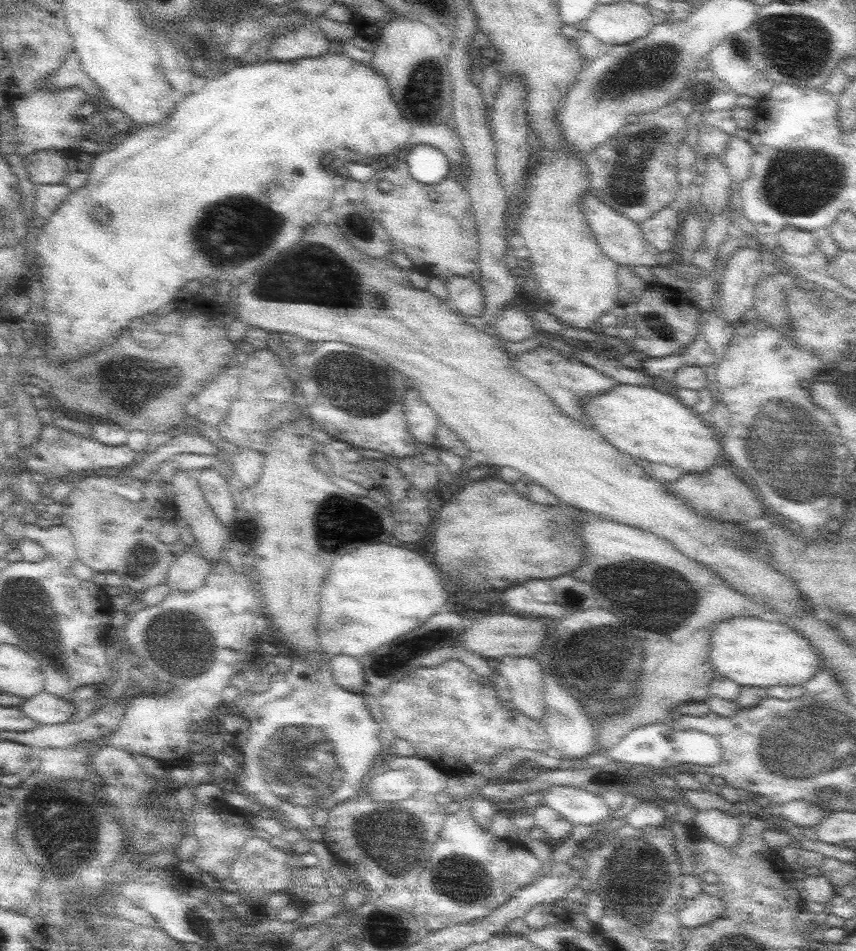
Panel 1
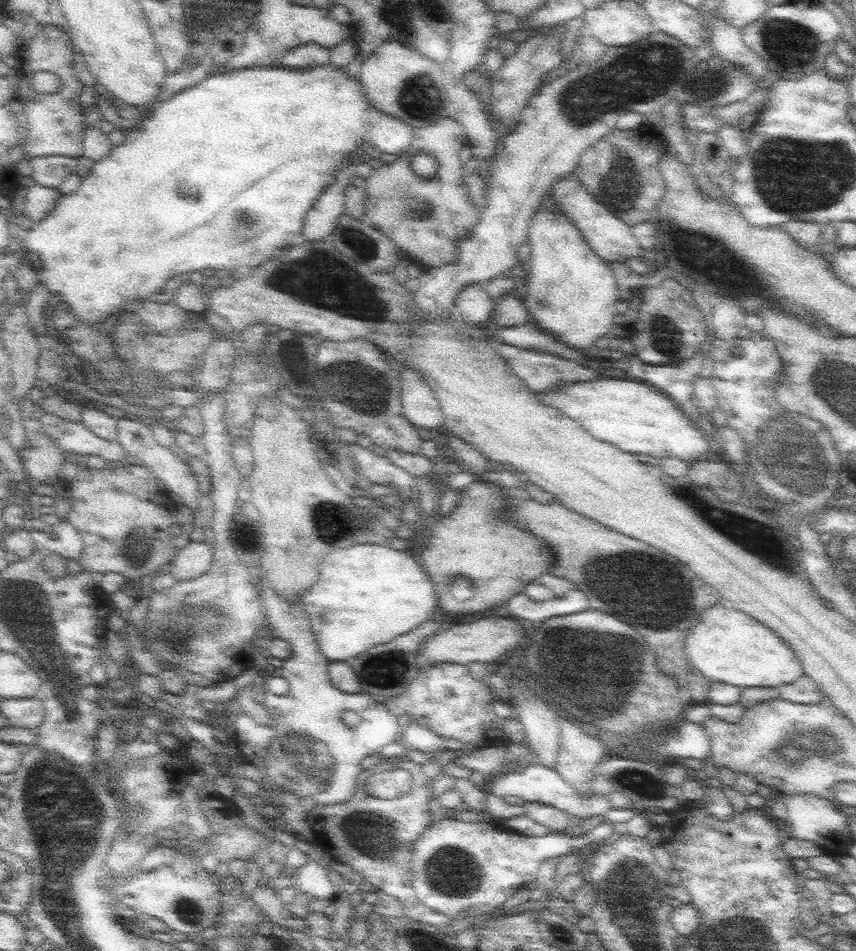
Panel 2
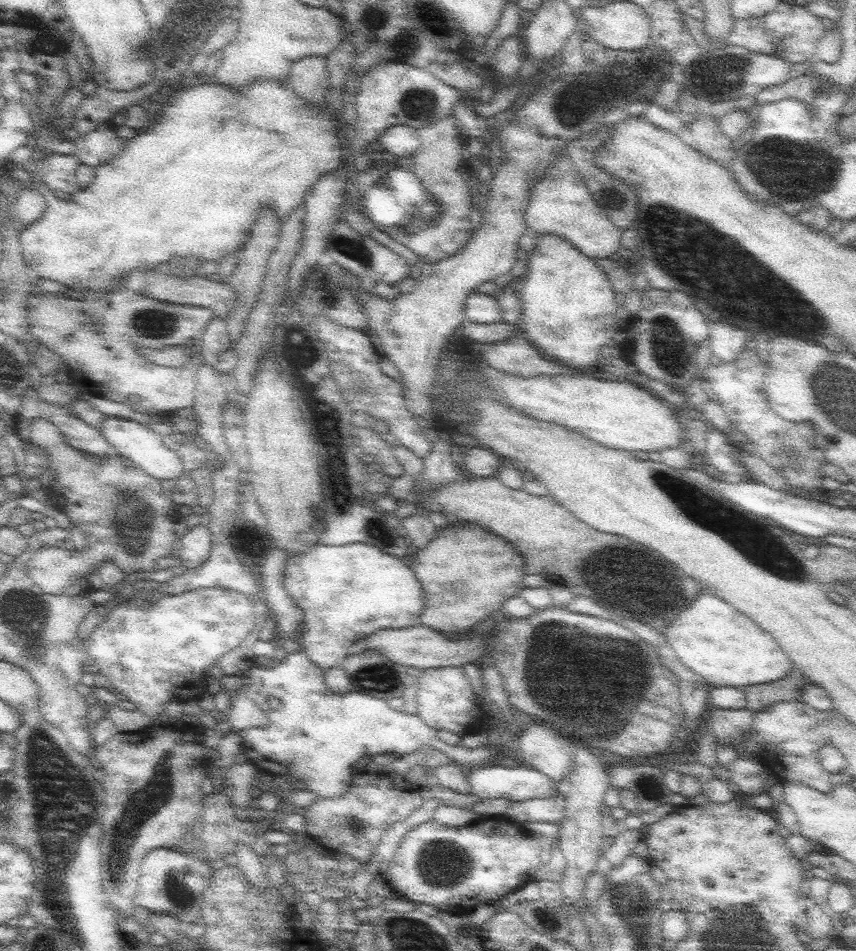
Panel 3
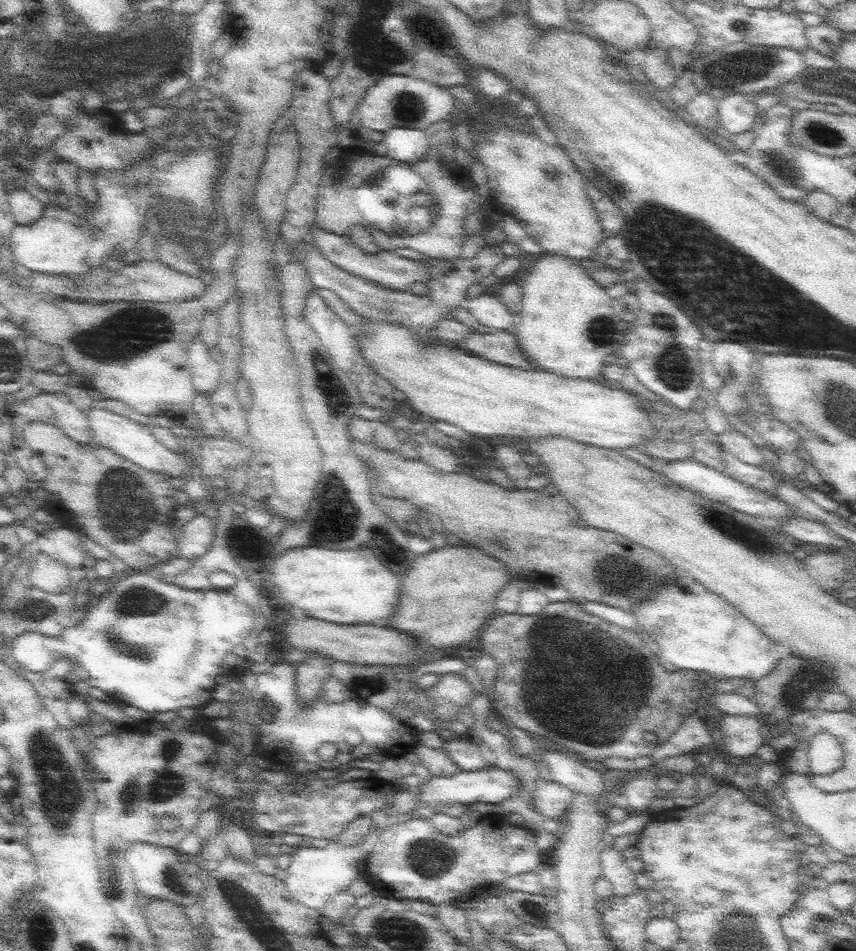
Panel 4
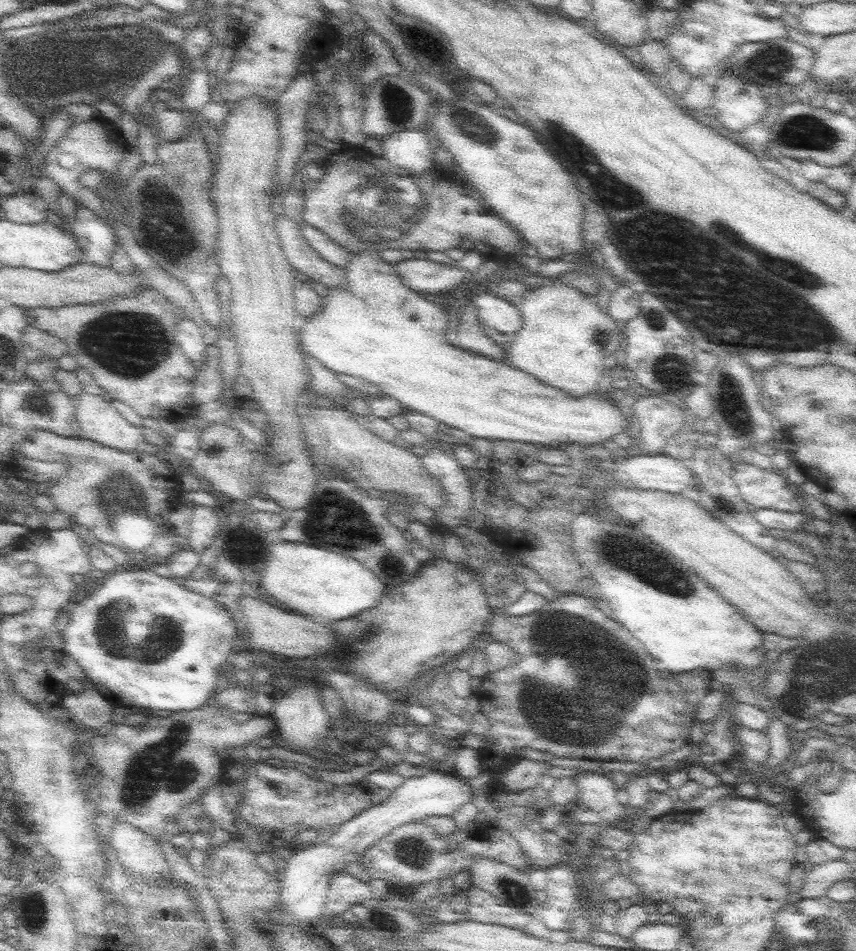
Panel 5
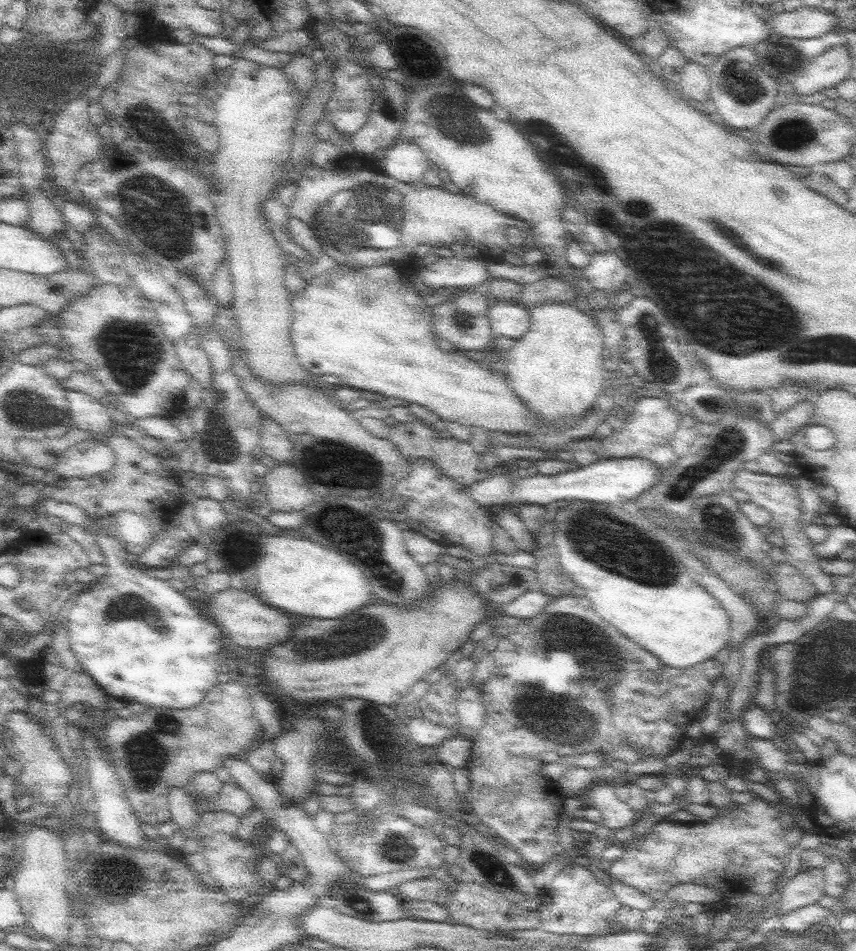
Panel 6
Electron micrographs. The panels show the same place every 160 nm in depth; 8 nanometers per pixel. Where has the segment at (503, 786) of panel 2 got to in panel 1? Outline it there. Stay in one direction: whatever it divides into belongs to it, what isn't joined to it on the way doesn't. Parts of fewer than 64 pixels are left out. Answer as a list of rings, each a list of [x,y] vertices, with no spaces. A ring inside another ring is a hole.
[[[551,786],[541,793],[541,804],[559,812],[573,826],[606,824],[612,813],[603,795],[582,788]]]

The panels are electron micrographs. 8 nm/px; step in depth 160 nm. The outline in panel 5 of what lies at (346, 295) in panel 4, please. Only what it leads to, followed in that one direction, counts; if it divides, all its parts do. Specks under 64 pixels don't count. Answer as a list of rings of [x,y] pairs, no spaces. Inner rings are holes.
[[[284,213],[276,218],[281,245],[288,262],[300,275],[322,282],[327,288],[347,284],[347,272],[343,267],[328,262],[305,239],[301,224]]]

